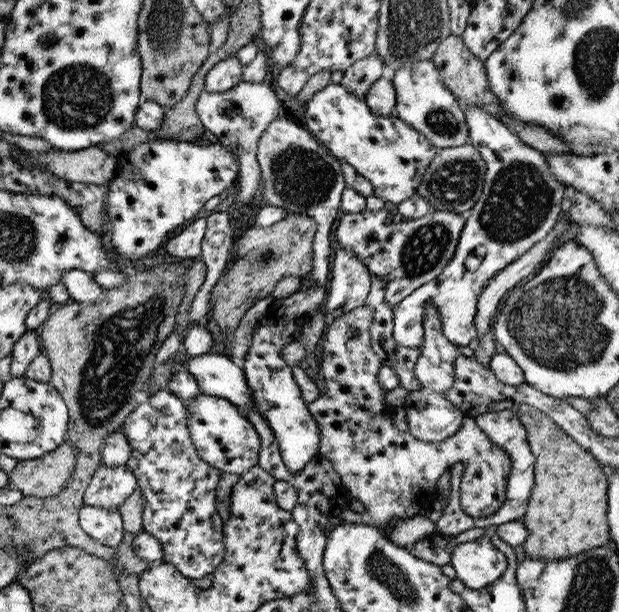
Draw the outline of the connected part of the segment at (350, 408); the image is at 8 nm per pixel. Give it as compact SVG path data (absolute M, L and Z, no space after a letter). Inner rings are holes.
M366 305L355 308L348 314L333 318L329 328L323 330L318 343L317 357L320 363L319 374L325 384L321 394L309 402L307 410L319 425L318 452L325 457L339 475L348 495L363 504L364 524L375 528L384 535L392 521L421 516L435 500L434 481L453 464L462 462L462 475L459 480L459 506L473 518L485 518L493 514L505 501L509 456L493 446L489 438L475 424L472 418L464 417L461 427L453 436L439 442L425 442L415 439L409 431L399 430L391 423L391 410L382 402L384 389L377 379L380 360L369 342L369 328L373 310Z

